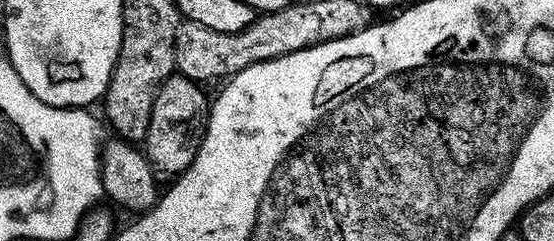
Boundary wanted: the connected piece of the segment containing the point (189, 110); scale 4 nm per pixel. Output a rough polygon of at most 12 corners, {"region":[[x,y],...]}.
{"region":[[173,72],[154,96],[142,149],[179,178],[210,113],[201,83]]}

